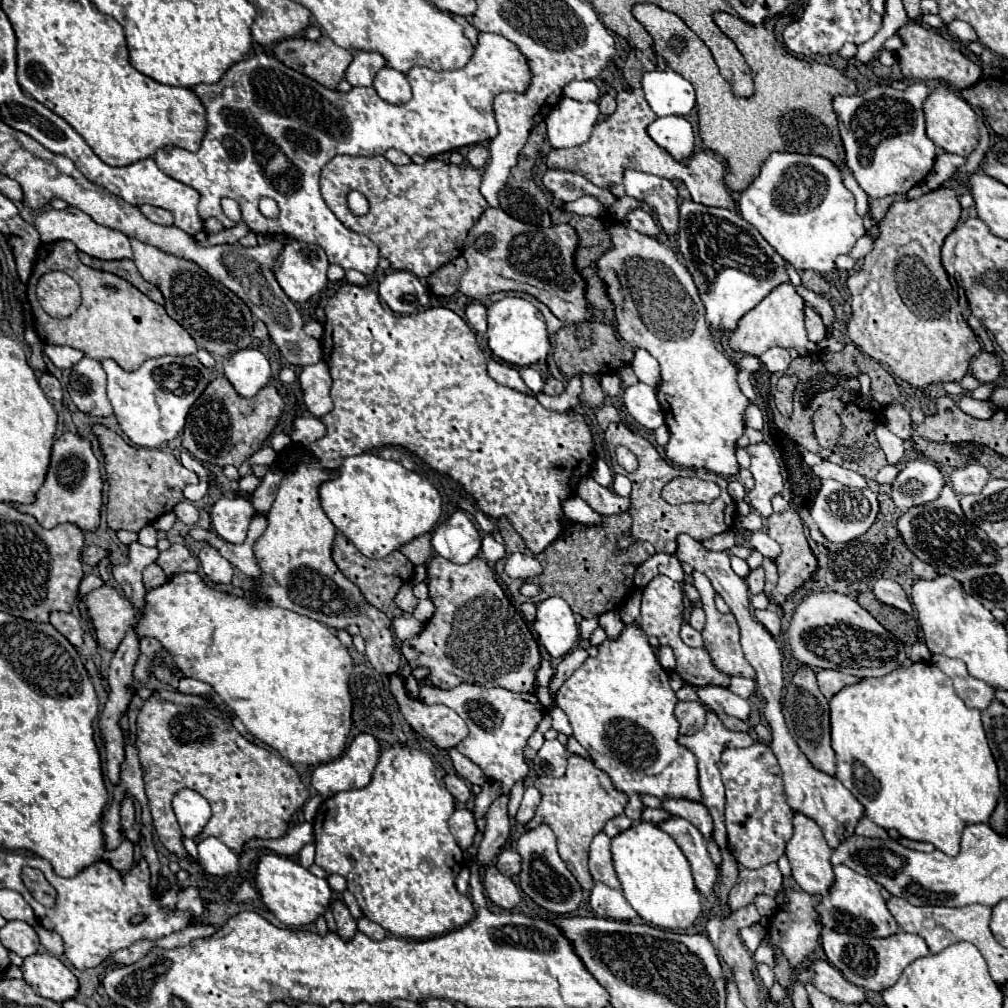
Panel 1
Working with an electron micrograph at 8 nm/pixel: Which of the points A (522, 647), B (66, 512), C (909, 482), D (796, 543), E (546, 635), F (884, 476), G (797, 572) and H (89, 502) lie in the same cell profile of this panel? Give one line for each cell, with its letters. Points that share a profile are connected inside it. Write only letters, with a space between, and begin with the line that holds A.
A
B H
C
D G
E
F

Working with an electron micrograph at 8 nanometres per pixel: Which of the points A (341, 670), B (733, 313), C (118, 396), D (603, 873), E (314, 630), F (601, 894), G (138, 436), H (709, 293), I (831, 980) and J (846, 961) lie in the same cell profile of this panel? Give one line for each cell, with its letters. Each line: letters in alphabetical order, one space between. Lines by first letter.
A E
B H
C G
D
F
I
J

